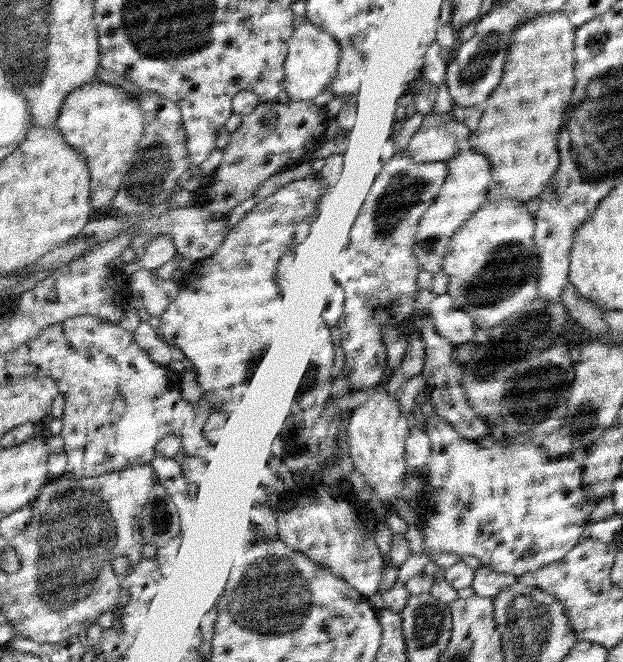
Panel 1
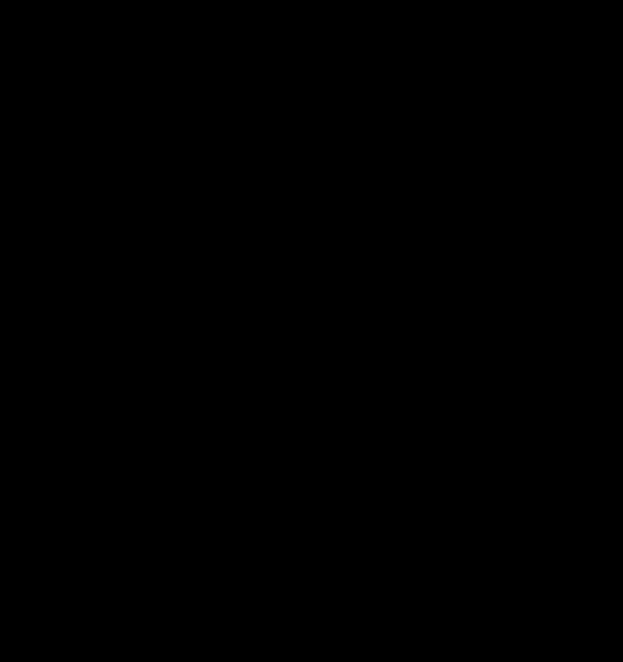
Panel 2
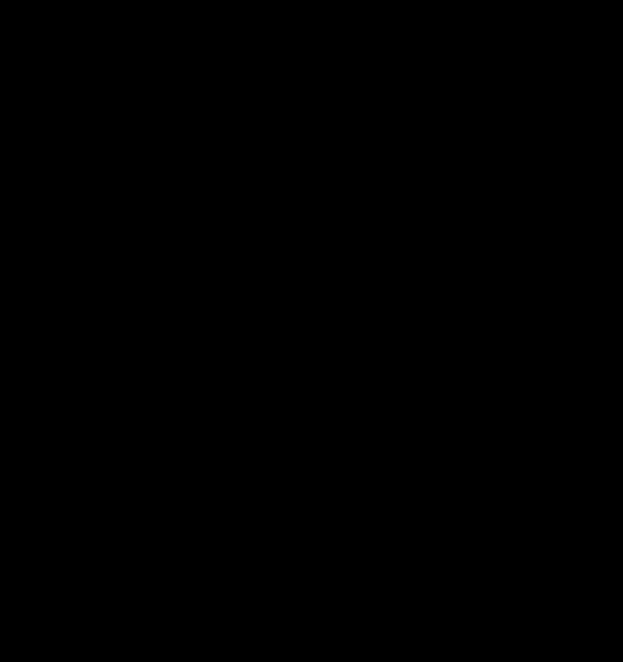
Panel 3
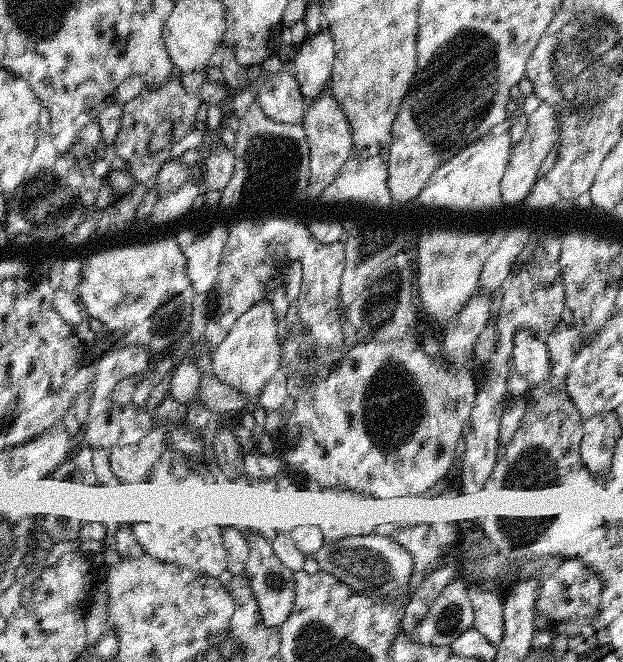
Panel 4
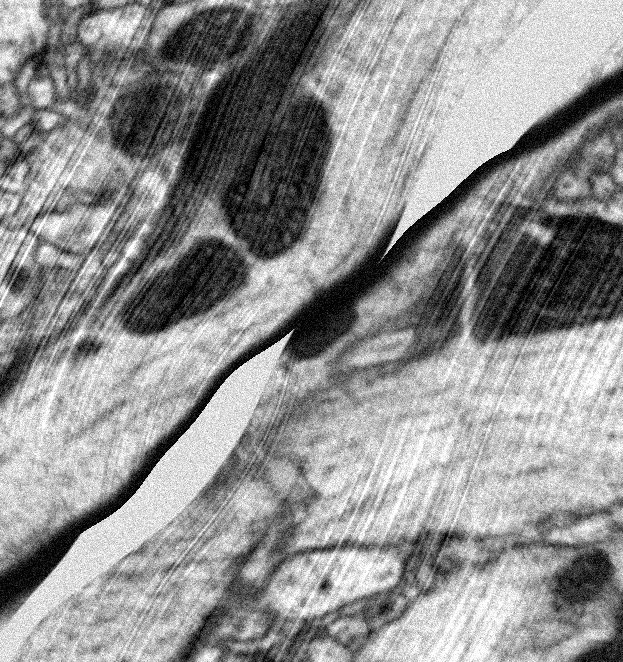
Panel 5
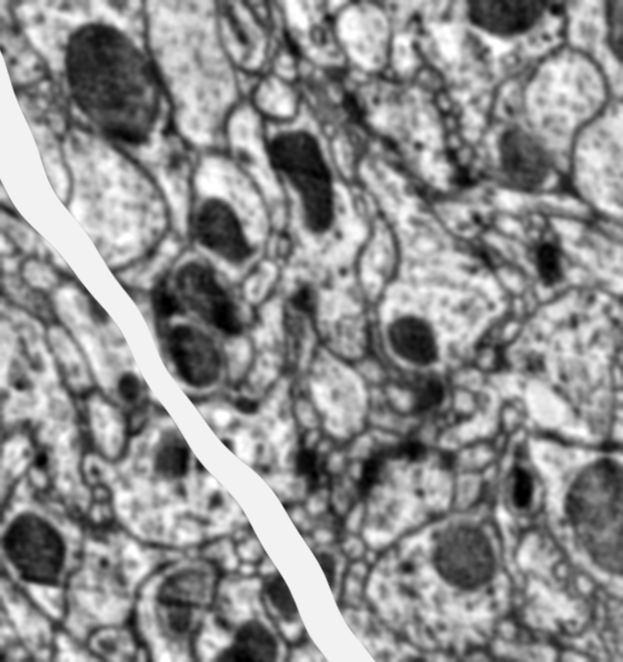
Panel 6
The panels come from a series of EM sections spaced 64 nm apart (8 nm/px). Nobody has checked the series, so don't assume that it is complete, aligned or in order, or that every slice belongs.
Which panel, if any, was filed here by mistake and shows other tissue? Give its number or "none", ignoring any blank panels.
5

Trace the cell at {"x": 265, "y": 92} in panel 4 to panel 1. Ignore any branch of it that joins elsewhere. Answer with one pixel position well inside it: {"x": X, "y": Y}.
{"x": 440, "y": 136}

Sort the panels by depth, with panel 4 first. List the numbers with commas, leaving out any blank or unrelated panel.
4, 6, 1

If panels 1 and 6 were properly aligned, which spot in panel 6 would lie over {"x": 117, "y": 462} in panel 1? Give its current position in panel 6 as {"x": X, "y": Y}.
{"x": 564, "y": 435}

